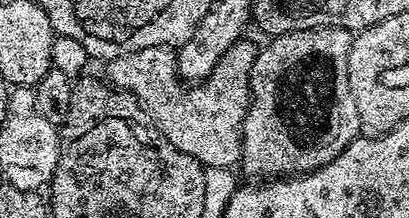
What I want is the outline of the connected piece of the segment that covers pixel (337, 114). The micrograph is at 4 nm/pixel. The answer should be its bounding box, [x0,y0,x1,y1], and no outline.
[240,30,362,180]

